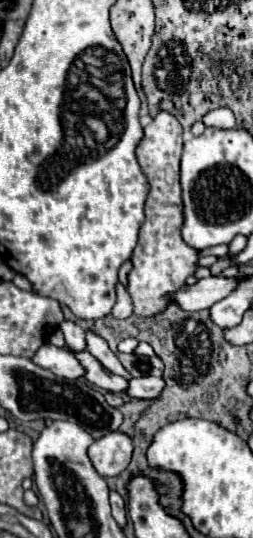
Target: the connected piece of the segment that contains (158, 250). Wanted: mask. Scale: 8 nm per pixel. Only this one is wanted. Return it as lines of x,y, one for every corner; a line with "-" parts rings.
160,111
150,125
144,127
144,137
136,147
136,157
138,163
148,177
150,183
150,193
144,205
146,221
140,227
140,239
138,239
138,249
132,255
132,271
128,273
128,293
134,303
134,313
140,317
150,317
158,315
172,303
170,295
176,293
180,287
186,285
186,279
196,273
198,269
198,259
200,251
194,247
188,247
180,235
180,227
184,225
184,205
182,205
182,187
180,187
180,155
182,155
182,127
178,119
166,111

